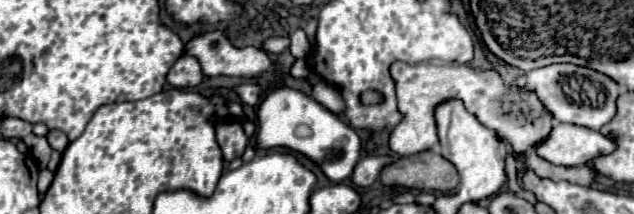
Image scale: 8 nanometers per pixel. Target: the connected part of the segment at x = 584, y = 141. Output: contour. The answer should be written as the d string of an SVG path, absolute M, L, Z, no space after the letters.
M554 123L548 139L536 143L536 153L554 165L584 165L596 155L606 155L614 149L614 143L598 131Z

